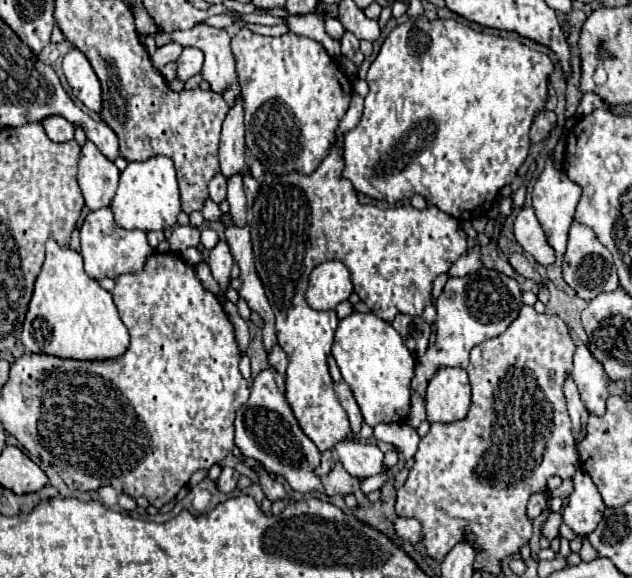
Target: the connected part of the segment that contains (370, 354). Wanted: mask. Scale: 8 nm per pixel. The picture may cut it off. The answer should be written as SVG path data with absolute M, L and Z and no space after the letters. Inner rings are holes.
M353 312L347 318L339 320L335 328L335 340L331 348L333 358L341 370L343 380L349 384L363 420L369 426L405 422L409 416L409 396L411 396L411 378L415 368L415 358L401 340L401 334L385 320L377 318L373 312L359 314Z

